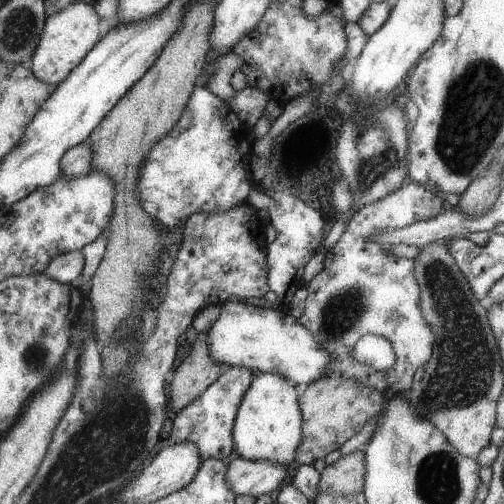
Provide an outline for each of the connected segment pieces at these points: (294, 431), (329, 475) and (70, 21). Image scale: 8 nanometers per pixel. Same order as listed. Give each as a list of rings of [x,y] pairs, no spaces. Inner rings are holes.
[[[256,373],[233,424],[233,441],[240,457],[249,461],[272,461],[285,467],[294,462],[303,435],[299,395],[291,381],[275,374]]]
[[[355,451],[341,456],[334,464],[325,466],[321,473],[320,493],[340,496],[362,493],[365,481],[365,452]]]
[[[72,3],[45,20],[45,27],[29,67],[38,80],[49,85],[59,85],[77,67],[100,40],[100,19],[93,4]]]

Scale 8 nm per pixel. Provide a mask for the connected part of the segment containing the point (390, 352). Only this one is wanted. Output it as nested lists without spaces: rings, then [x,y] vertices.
[[[364,335],[354,345],[351,356],[377,371],[388,370],[396,360],[392,343],[378,335]]]

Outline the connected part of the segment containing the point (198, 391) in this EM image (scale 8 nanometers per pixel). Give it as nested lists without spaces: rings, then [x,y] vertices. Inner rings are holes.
[[[200,333],[198,342],[192,346],[190,356],[174,370],[168,384],[170,414],[178,414],[186,405],[199,397],[223,372],[222,365],[212,360],[208,352],[206,334]]]

